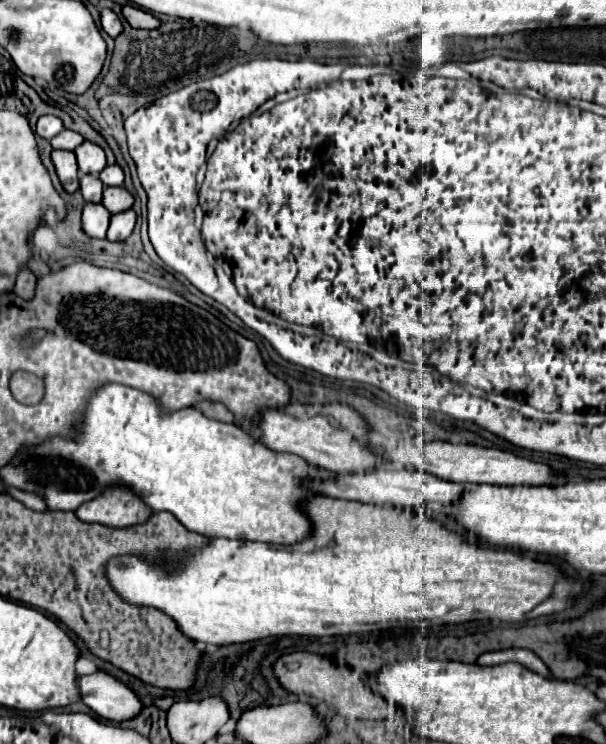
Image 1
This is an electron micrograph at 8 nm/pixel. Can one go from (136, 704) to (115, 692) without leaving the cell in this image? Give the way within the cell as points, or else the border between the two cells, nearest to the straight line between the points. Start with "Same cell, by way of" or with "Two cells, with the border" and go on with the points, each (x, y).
Same cell, by way of (126, 694)

